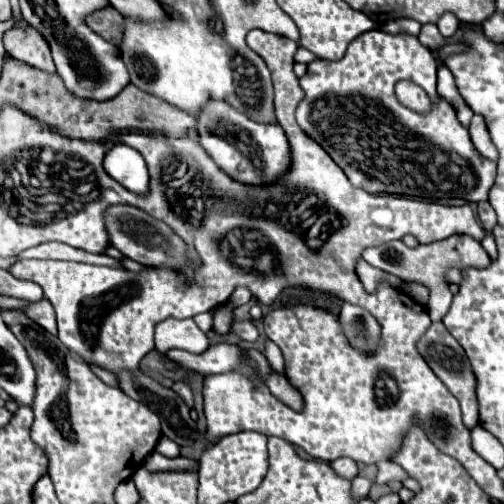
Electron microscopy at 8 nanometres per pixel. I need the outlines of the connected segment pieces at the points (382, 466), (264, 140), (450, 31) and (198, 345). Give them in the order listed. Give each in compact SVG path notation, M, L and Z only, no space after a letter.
M382 460L382 462L376 462L378 466L378 476L376 476L376 482L388 482L388 480L404 480L404 470L398 466L398 464L392 464L388 460Z
M208 100L196 116L198 142L216 160L216 164L234 180L244 184L266 184L282 176L290 166L290 146L284 130L278 124L254 122L228 102Z
M444 14L444 16L440 16L440 20L436 22L436 26L438 26L438 30L440 30L440 34L444 36L444 38L450 38L450 36L454 36L456 34L456 30L458 30L458 18L454 16L454 14Z
M168 318L156 326L156 350L160 354L166 354L172 348L200 354L208 348L208 338L194 324L192 318L186 320Z

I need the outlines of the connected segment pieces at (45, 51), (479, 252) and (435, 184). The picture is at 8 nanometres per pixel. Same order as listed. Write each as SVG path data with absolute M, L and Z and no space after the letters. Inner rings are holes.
M32 26L26 28L28 38L8 38L6 36L6 46L8 46L8 56L22 60L26 64L32 64L40 70L46 72L54 72L54 64L52 64L52 54L48 48L48 42L44 40L44 36L40 36L40 32L36 32Z
M456 234L456 236L450 236L450 238L444 238L440 242L432 242L432 244L424 244L424 246L418 246L418 248L408 248L404 246L400 240L394 240L394 242L386 242L382 246L376 246L376 248L366 248L362 252L362 258L356 262L356 274L360 276L362 284L364 284L364 290L366 292L372 292L376 290L378 282L382 280L388 280L392 286L396 288L402 288L402 280L410 280L410 282L420 282L424 284L426 288L430 288L430 300L426 304L426 310L432 318L432 326L426 330L426 334L418 340L418 348L436 348L436 344L448 344L448 348L460 348L462 346L454 340L454 336L444 328L444 324L440 324L438 320L444 318L444 314L448 312L450 308L450 302L452 302L452 294L450 294L450 288L448 284L444 284L444 274L446 270L450 268L466 268L466 266L474 266L474 268L486 268L492 260L490 256L486 254L486 250L482 248L482 244L478 240L474 240L472 236L466 236L466 234Z
M364 32L350 42L342 60L330 62L316 58L308 64L308 72L300 78L304 98L296 108L296 122L316 144L320 144L328 152L328 156L344 170L344 174L356 188L372 194L386 192L428 202L444 198L464 198L468 202L488 200L488 192L496 178L496 162L478 154L468 130L456 120L454 108L438 96L436 66L438 62L434 60L432 52L408 32ZM400 80L410 80L426 90L432 102L430 112L420 114L398 102L394 86Z

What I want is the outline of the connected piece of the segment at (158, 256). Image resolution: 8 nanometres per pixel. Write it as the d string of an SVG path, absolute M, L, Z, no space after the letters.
M128 204L110 206L104 212L104 222L108 228L108 244L120 250L130 260L136 260L144 266L156 266L156 264L158 266L178 266L186 260L184 256L186 244L172 232L172 228L152 218L150 214L146 214L144 210L136 206L128 206Z

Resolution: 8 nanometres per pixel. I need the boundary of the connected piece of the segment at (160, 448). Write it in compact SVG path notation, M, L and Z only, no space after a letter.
M162 436L160 442L158 442L158 446L156 446L156 452L162 454L162 456L166 456L166 458L178 458L178 444L172 442L170 438Z

